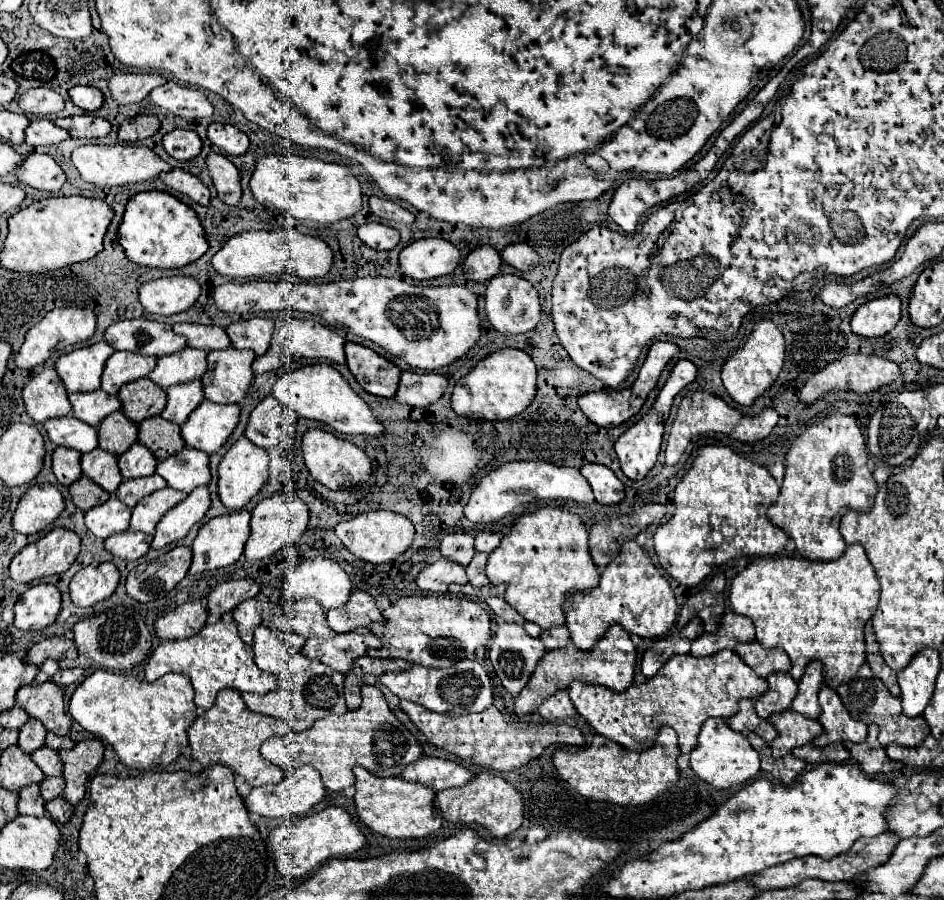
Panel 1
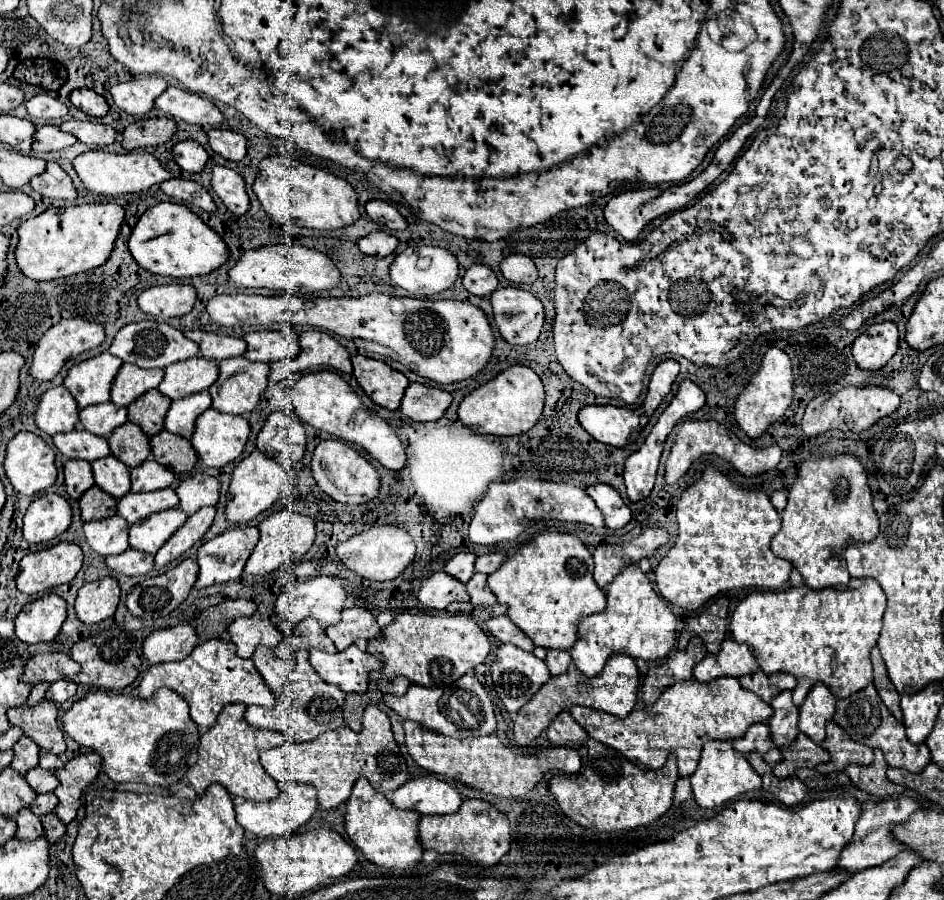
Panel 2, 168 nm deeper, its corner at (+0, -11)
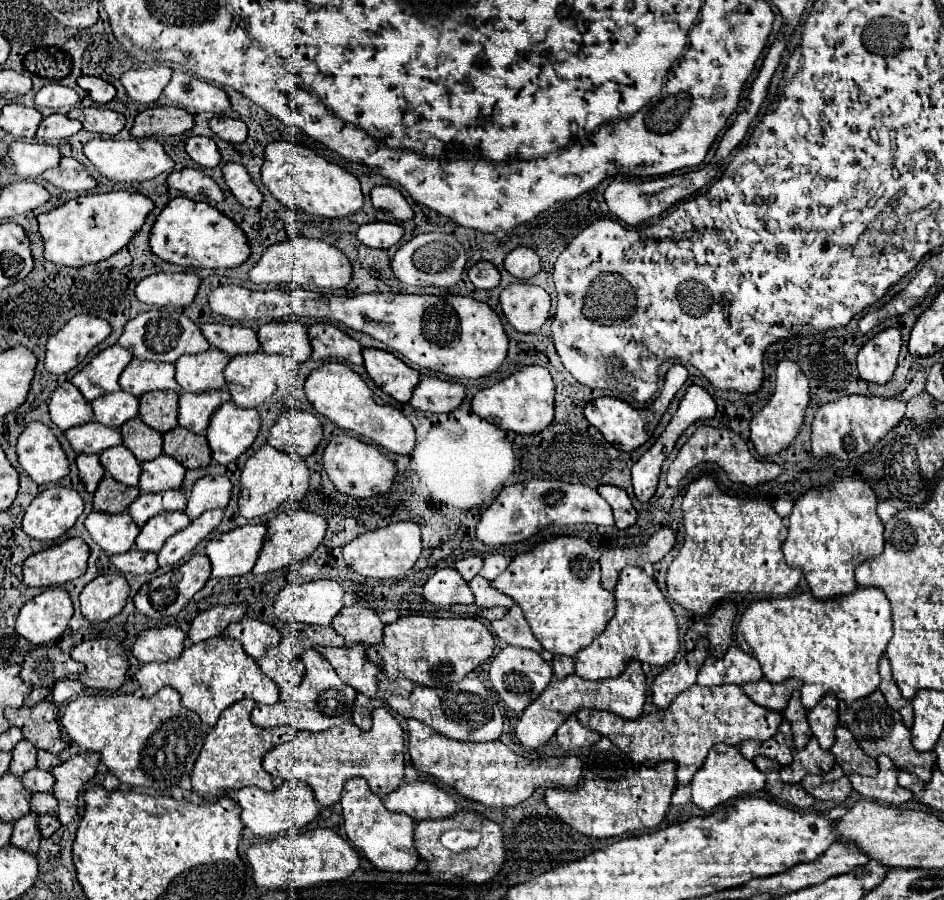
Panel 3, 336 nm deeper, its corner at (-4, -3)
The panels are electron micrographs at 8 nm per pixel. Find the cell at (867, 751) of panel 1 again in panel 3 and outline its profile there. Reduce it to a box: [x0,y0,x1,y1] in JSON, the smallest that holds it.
[850,755,912,805]

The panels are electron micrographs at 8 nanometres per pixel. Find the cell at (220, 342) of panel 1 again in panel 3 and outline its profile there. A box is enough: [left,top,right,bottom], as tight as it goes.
[200,323,260,357]

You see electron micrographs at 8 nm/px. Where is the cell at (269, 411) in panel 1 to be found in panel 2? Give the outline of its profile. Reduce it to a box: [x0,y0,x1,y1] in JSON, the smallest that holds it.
[256,411,306,463]

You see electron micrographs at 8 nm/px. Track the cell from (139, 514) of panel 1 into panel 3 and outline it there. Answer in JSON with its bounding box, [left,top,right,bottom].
[136,511,190,553]

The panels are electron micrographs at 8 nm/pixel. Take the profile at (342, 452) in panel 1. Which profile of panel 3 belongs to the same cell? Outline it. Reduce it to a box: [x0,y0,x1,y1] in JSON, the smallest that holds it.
[324,435,396,497]

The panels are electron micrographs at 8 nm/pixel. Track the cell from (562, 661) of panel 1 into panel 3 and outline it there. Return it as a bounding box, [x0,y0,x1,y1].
[516,663,646,749]

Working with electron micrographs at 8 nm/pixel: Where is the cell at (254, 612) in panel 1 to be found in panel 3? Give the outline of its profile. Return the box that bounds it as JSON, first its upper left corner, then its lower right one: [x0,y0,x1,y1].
[226,619,280,659]

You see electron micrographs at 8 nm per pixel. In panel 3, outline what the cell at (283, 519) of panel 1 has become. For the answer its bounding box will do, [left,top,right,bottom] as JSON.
[252,509,328,575]

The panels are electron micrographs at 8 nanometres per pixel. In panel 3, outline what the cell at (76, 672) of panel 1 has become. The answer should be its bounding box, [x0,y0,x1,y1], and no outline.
[50,679,84,705]

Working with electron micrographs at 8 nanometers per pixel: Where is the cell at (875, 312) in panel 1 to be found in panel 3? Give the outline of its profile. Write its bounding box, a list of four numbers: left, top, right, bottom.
[858,327,900,385]

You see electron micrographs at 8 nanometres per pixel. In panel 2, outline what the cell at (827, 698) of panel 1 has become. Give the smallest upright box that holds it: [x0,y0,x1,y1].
[822,721,874,767]

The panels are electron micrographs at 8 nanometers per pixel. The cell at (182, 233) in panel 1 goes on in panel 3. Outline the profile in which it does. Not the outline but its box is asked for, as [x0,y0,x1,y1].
[152,197,250,269]

